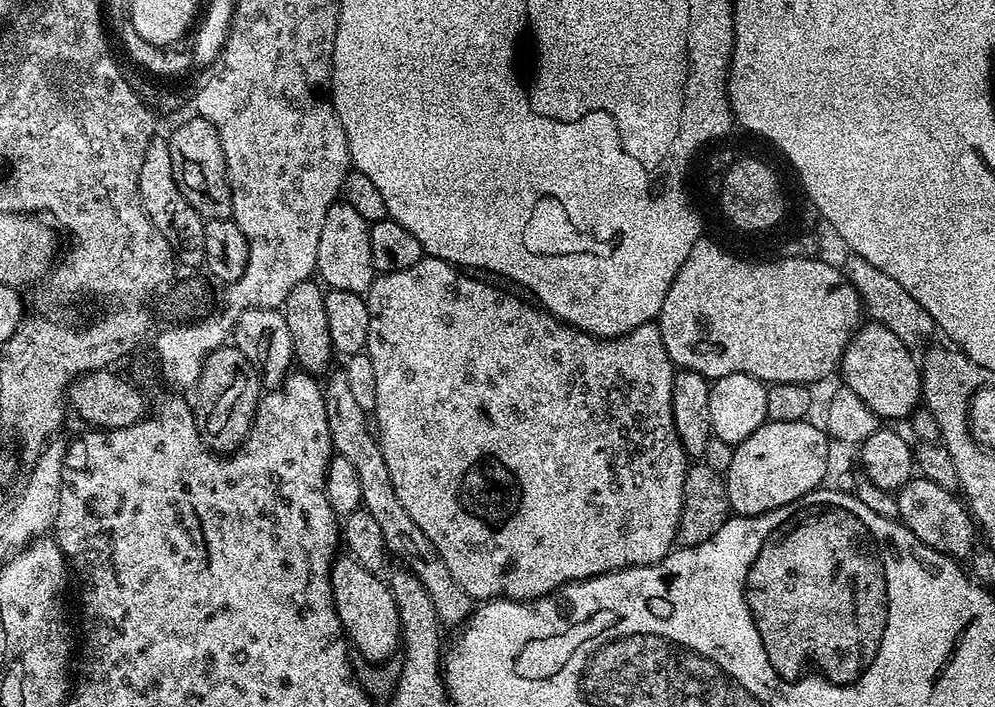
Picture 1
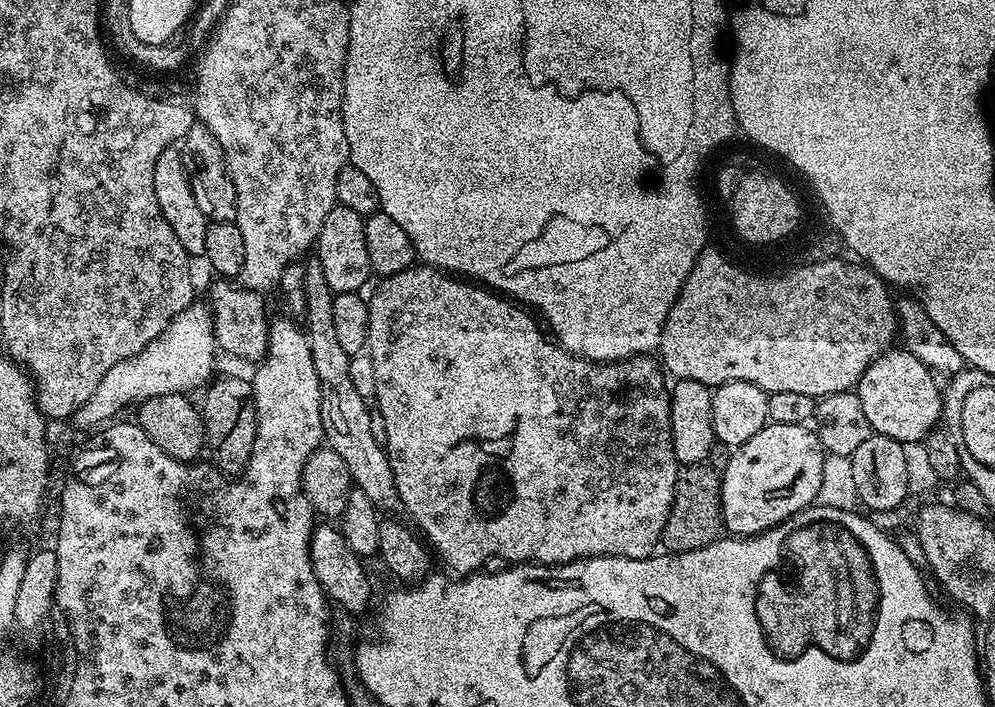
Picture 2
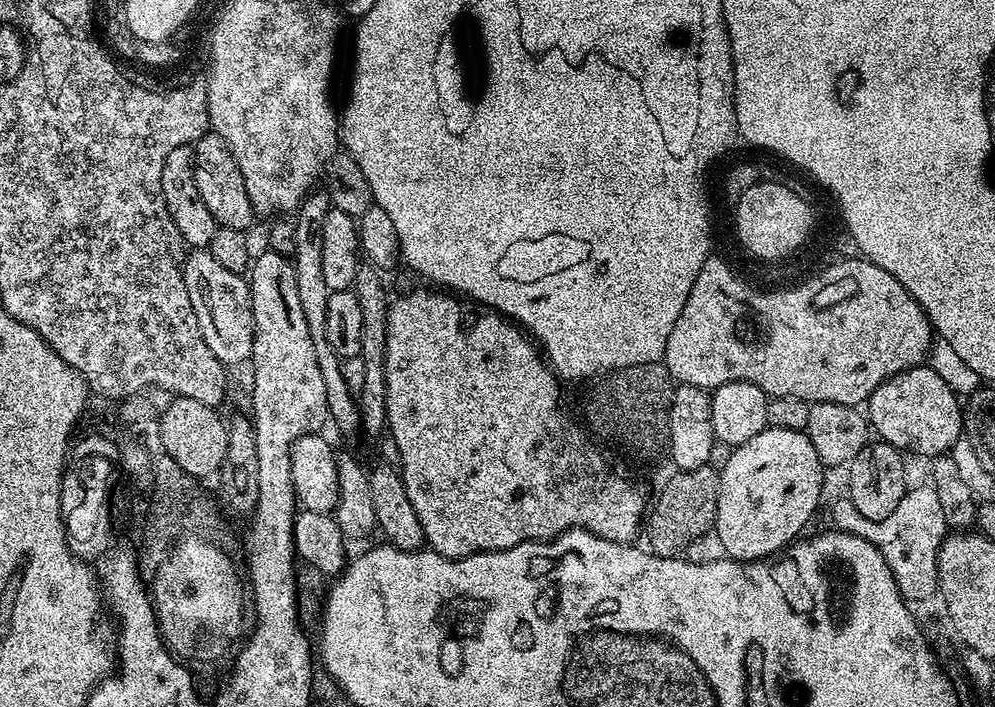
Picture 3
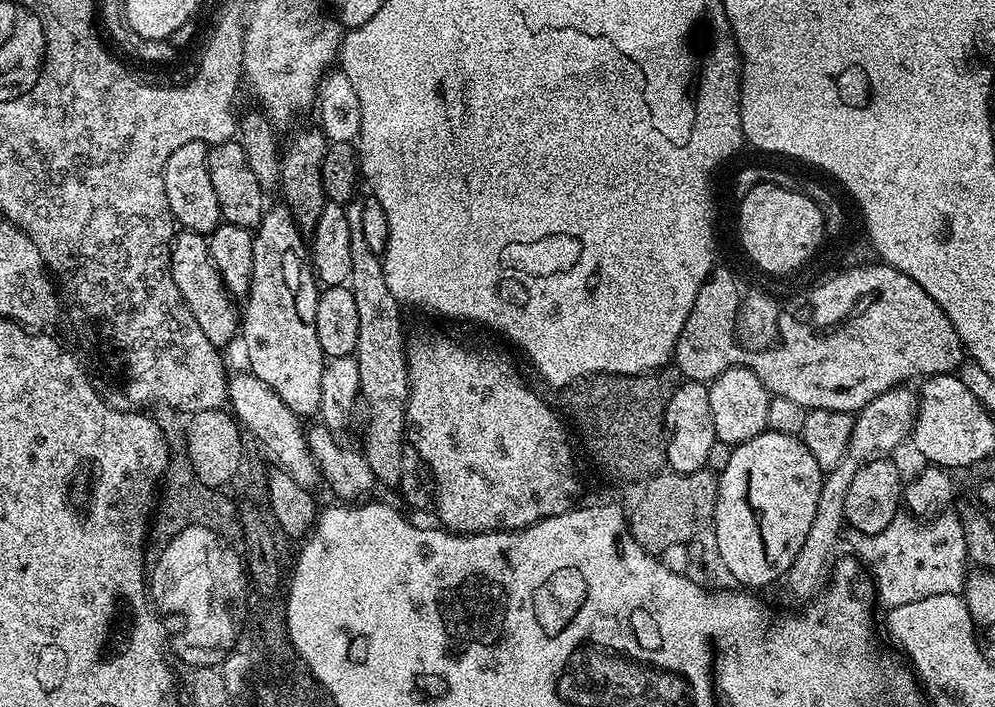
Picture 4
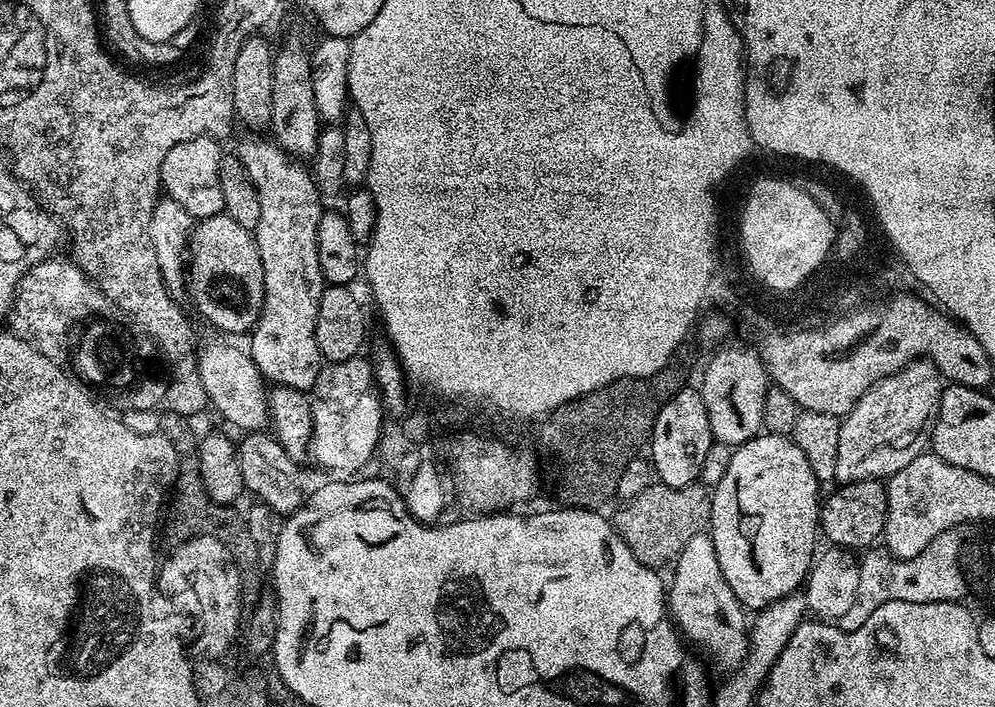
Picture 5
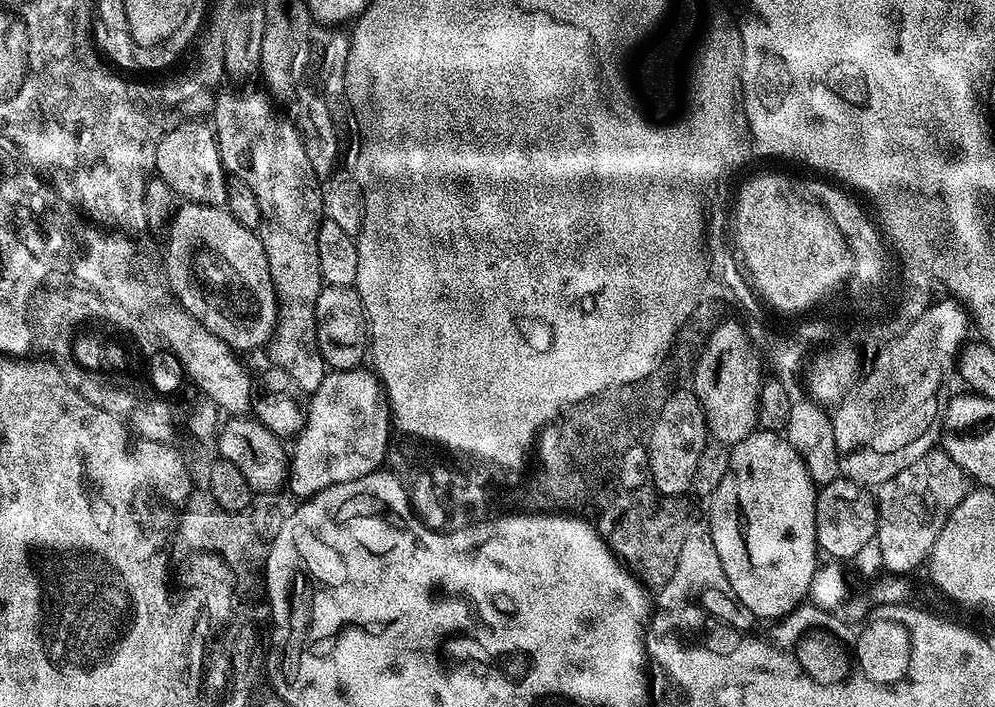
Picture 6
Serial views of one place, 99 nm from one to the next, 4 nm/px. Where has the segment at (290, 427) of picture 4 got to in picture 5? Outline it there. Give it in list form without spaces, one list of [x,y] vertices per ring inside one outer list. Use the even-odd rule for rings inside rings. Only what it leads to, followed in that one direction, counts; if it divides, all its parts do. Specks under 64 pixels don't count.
[[[208,344],[199,349],[198,363],[200,365],[200,377],[202,384],[206,386],[209,405],[217,408],[230,423],[236,428],[241,428],[241,433],[258,432],[269,427],[268,418],[268,392],[266,391],[266,381],[260,375],[251,355],[240,348],[235,348],[232,344]]]

